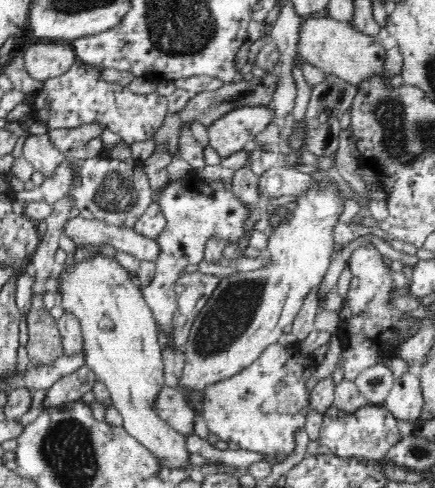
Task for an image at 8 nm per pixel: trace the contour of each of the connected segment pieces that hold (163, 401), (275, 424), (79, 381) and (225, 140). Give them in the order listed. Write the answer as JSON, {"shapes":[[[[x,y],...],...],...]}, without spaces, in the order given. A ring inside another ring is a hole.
{"shapes":[[[[164,385],[156,395],[154,406],[158,416],[184,436],[194,433],[194,408],[178,390]]],[[[268,345],[260,358],[256,358],[248,368],[240,370],[238,374],[230,376],[227,380],[214,382],[206,386],[203,394],[202,415],[206,419],[209,431],[220,436],[220,440],[236,442],[241,449],[262,453],[264,462],[280,464],[295,448],[294,433],[304,428],[305,416],[310,410],[310,391],[306,389],[306,380],[315,371],[317,365],[311,355],[300,351],[295,345]]],[[[86,365],[57,380],[46,392],[43,408],[60,408],[67,402],[78,401],[92,390],[96,381],[92,370]]],[[[256,105],[235,108],[208,127],[209,145],[220,158],[228,158],[238,150],[248,149],[258,135],[274,125],[272,106]]]]}

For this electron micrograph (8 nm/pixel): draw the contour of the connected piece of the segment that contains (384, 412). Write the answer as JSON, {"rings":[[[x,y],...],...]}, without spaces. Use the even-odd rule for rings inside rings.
{"rings":[[[383,404],[361,406],[353,413],[347,413],[332,405],[323,414],[318,441],[320,444],[328,446],[329,454],[334,454],[338,458],[359,461],[364,459],[366,462],[380,461],[403,437],[396,425],[397,421],[396,417]]]}

